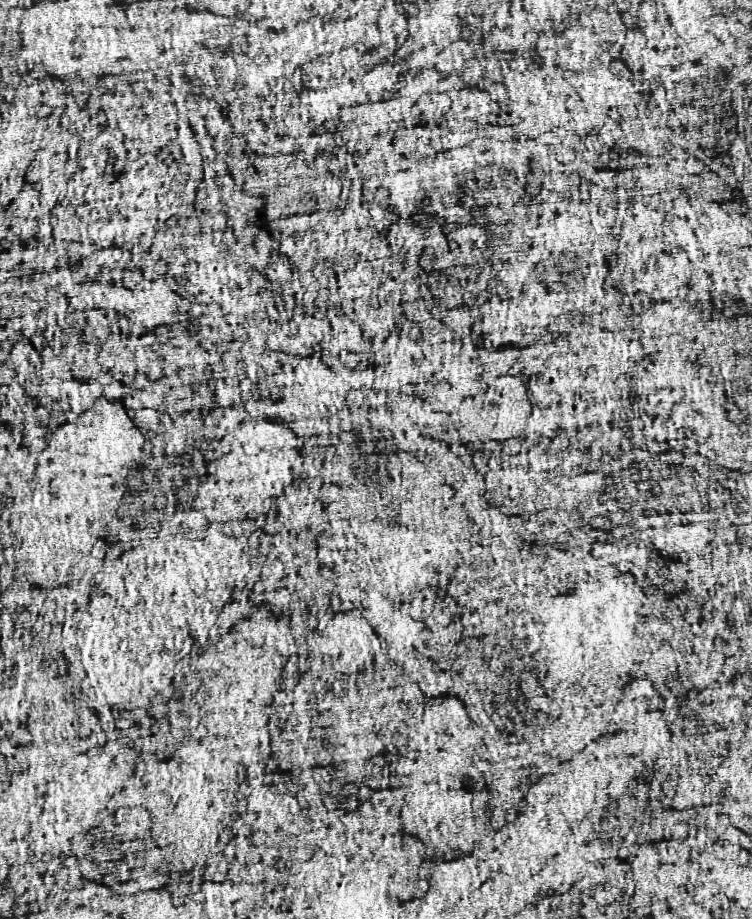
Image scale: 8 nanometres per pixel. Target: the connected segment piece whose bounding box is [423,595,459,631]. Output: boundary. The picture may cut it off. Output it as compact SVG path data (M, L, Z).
M443 595L439 605L431 611L431 615L423 621L423 625L429 631L439 631L439 629L447 627L453 621L453 617L457 617L457 613L459 613L459 609L457 609L455 601L449 595Z

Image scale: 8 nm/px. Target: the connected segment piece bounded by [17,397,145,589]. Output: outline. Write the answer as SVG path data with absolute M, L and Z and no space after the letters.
M103 397L95 399L95 403L91 403L91 407L83 415L65 421L51 433L43 451L37 457L37 469L29 481L27 493L17 507L23 529L23 557L31 579L39 583L39 587L51 589L61 585L71 567L87 555L91 543L99 537L109 519L115 515L123 497L123 487L131 479L133 469L143 453L143 443L143 433L129 419L125 405L121 401L107 401Z

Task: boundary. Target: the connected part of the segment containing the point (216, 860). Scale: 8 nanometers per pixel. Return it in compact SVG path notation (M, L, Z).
M210 857L206 861L204 869L204 878L211 883L223 883L227 873L227 863L225 857Z

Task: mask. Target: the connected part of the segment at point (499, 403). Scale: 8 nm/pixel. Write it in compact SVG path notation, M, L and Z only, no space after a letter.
M503 375L499 379L495 379L487 391L481 391L479 395L467 397L463 399L459 405L455 405L451 409L451 421L455 425L455 429L461 433L465 445L471 451L487 451L487 453L495 453L503 447L505 441L517 437L521 433L521 429L527 423L531 405L529 405L529 395L525 385L521 383L519 377L513 375Z

